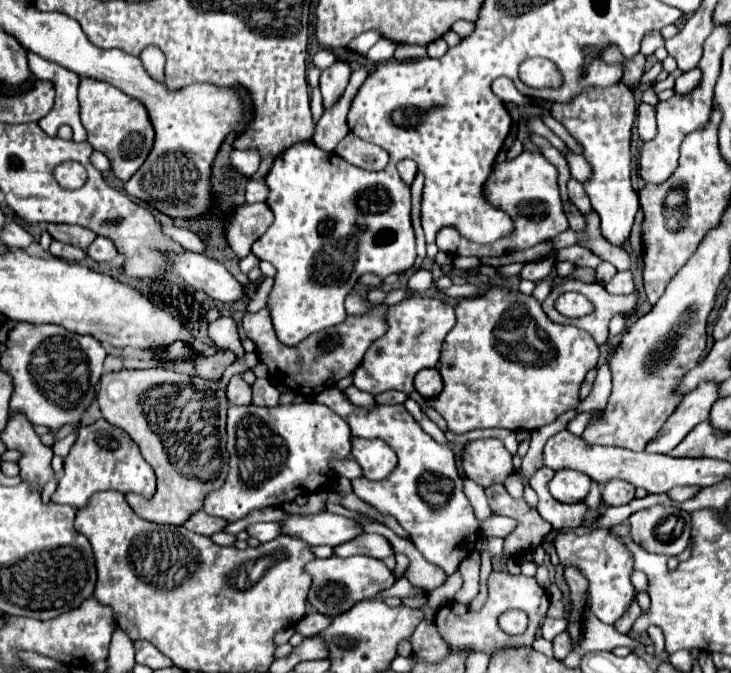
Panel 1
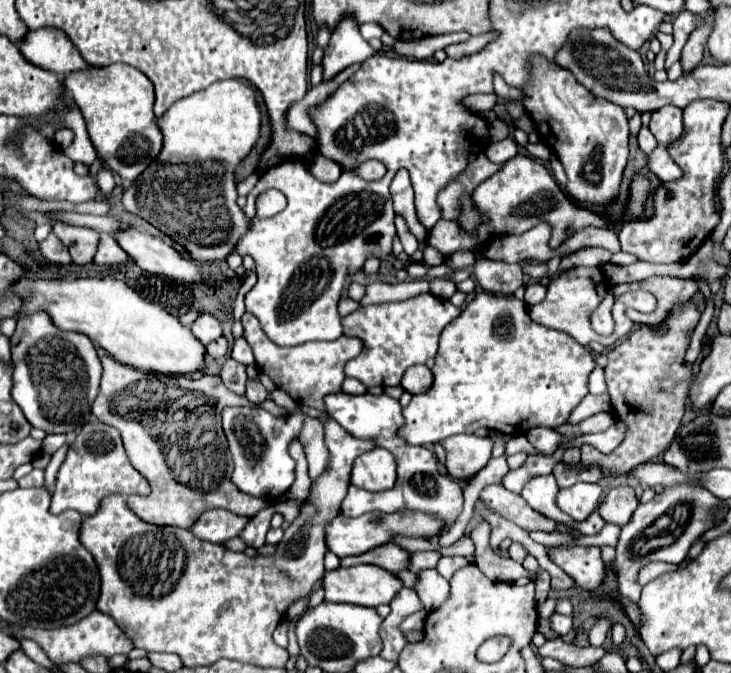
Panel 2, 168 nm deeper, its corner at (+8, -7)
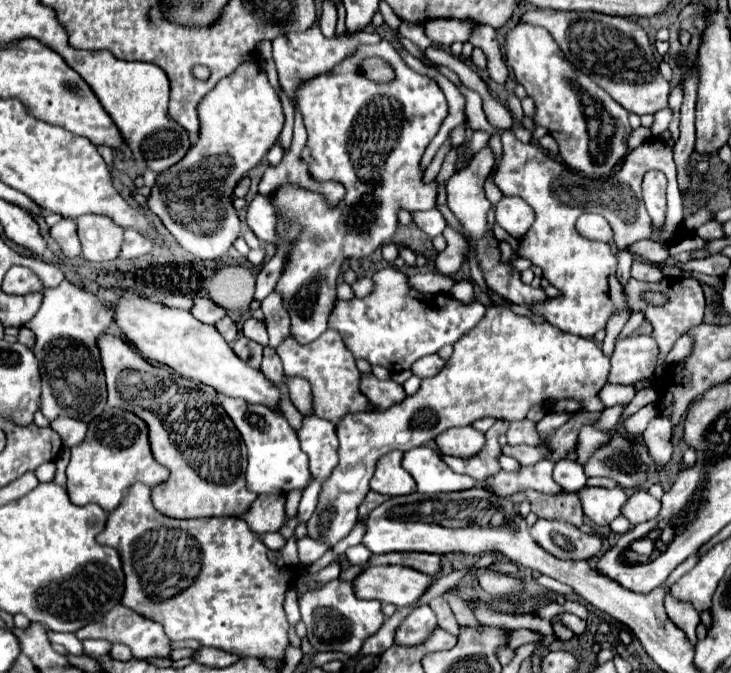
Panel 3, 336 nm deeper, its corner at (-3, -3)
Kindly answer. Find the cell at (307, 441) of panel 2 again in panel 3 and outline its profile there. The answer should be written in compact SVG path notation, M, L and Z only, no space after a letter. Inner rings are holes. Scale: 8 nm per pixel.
M286 378L286 384L288 384L288 390L290 390L290 400L300 410L300 414L312 416L314 404L312 404L310 384L306 380L298 380L298 378Z

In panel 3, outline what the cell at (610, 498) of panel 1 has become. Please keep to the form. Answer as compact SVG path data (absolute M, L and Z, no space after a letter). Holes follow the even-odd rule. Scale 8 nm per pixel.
M634 490L634 494L622 506L622 516L626 516L632 526L656 518L658 512L660 512L660 500L650 496L646 490Z

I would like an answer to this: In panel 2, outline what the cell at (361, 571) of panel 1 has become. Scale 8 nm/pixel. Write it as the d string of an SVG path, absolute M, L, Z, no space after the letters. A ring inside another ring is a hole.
M361 564L325 572L323 588L325 600L329 602L377 608L381 604L389 604L393 596L403 588L403 582L379 566Z

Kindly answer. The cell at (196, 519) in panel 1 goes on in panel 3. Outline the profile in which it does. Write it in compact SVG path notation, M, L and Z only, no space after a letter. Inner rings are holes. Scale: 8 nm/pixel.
M258 496L248 512L238 514L236 518L244 520L252 532L264 534L264 532L278 532L284 526L284 496Z

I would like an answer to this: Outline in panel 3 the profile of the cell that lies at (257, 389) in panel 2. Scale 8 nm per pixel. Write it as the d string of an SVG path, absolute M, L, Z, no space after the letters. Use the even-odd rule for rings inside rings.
M264 348L264 360L260 366L262 374L272 382L272 384L280 384L284 380L284 372L282 372L282 362L278 358L278 354L272 348Z

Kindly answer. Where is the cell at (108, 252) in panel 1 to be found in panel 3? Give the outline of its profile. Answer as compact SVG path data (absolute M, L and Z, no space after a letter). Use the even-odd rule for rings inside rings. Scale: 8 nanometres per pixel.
M132 230L124 232L120 258L140 258L150 250L152 250L152 244L148 244L148 240L144 240L144 236L140 236L140 234L132 232Z

